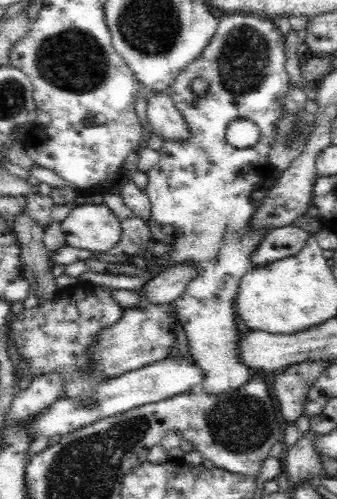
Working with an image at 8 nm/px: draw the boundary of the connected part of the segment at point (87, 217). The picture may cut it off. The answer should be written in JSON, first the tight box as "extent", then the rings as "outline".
{"extent":[61,202,123,253],"outline":[[[102,202],[74,204],[61,229],[67,245],[91,253],[117,250],[123,231],[121,220]]]}

